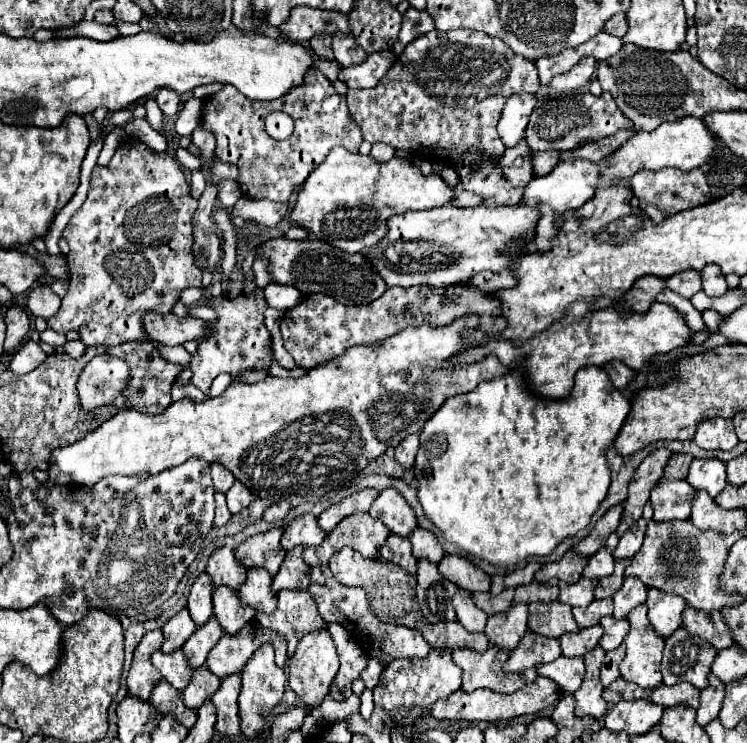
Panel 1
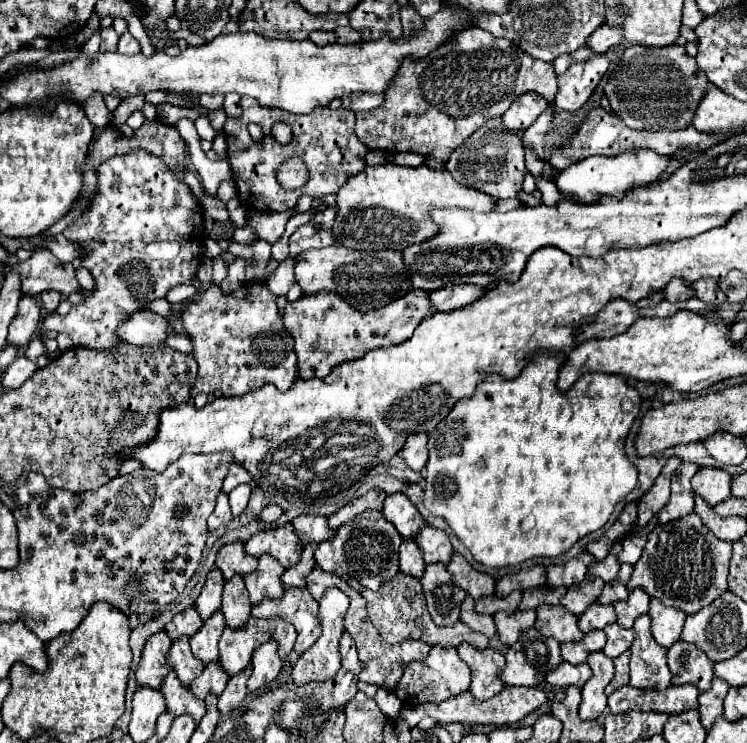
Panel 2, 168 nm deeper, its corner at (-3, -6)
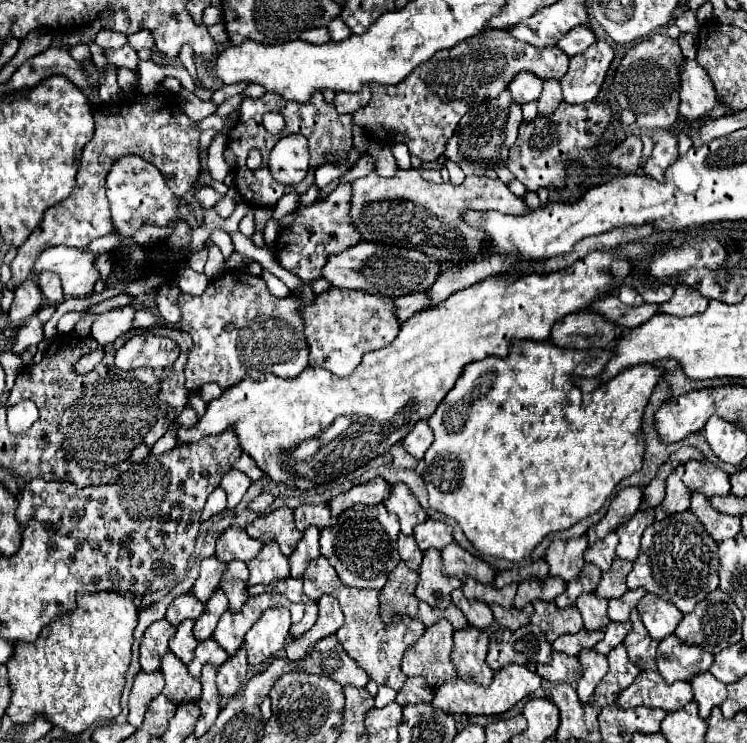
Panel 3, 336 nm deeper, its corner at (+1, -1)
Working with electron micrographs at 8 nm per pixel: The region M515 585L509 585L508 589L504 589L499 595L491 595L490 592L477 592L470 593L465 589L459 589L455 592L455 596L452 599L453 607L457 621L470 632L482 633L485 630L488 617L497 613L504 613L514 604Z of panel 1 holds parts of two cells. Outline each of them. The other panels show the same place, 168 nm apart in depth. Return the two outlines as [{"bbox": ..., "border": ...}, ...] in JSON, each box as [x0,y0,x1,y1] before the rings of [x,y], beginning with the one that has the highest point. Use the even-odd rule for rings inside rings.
[{"bbox":[472,585,515,614],"border":[[[509,585],[499,595],[491,595],[490,592],[477,592],[472,594],[473,603],[480,610],[489,614],[504,613],[514,604],[515,585]]]},{"bbox":[452,589,489,633],"border":[[[465,589],[455,592],[452,599],[457,621],[470,632],[482,633],[485,630],[489,614],[483,612],[473,603],[472,593]]]}]

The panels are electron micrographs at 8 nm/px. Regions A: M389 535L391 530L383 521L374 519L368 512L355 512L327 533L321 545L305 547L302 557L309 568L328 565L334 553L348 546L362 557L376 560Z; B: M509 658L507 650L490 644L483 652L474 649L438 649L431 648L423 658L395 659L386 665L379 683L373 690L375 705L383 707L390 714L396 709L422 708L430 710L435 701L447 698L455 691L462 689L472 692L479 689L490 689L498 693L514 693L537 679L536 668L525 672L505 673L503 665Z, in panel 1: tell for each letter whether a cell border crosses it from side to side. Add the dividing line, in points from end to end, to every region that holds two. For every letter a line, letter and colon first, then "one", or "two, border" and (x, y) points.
A: one
B: two, border (452, 650), (452, 660), (461, 669), (461, 688)

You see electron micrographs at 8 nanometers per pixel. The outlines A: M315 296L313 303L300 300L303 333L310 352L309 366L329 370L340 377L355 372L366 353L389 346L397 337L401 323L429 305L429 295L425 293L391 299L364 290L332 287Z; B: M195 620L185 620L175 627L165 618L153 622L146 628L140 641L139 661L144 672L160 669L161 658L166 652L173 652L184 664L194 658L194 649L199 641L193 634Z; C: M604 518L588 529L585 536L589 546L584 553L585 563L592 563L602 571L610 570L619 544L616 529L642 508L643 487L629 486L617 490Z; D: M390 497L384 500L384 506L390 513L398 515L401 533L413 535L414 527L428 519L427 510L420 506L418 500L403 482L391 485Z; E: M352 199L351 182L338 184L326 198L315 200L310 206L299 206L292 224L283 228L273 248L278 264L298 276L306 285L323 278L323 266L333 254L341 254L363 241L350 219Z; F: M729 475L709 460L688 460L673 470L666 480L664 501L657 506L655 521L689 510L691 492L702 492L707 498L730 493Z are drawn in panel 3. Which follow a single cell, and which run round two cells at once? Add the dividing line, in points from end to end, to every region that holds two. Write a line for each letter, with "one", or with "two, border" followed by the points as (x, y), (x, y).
A: two, border (392, 299), (393, 313), (400, 323)
B: two, border (177, 627), (168, 641), (170, 650)
C: two, border (615, 531), (608, 533), (589, 545)
D: one
E: one
F: two, border (683, 465), (684, 471), (681, 482), (691, 491)

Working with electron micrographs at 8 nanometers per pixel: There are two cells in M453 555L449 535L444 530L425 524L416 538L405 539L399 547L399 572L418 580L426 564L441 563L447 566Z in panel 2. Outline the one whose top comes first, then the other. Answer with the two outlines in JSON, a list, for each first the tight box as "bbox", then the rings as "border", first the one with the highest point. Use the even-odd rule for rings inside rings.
[{"bbox":[413,524,453,566],"border":[[[425,524],[418,536],[413,538],[416,545],[421,549],[423,559],[427,565],[441,563],[447,566],[453,555],[453,547],[450,544],[449,535],[444,530],[435,529]]]},{"bbox":[399,538,425,580],"border":[[[413,538],[403,540],[399,547],[399,572],[420,580],[425,568],[422,551]]]}]

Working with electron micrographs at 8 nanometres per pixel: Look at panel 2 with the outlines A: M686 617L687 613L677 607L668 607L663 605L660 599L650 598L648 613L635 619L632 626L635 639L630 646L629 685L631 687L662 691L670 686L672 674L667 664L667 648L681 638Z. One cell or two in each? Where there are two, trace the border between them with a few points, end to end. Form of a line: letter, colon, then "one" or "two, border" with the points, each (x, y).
A: two, border (648, 614), (651, 635), (666, 648)

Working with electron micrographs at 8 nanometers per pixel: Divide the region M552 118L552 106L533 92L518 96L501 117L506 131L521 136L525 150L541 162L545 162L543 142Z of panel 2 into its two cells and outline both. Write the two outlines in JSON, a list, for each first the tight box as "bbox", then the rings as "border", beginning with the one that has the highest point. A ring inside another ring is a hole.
[{"bbox":[501,92,550,136],"border":[[[526,92],[513,101],[501,119],[509,134],[521,136],[523,131],[530,127],[531,123],[535,123],[535,119],[550,106],[538,93]]]},{"bbox":[521,106,553,162],"border":[[[550,106],[538,116],[538,119],[535,119],[535,123],[531,123],[530,127],[527,127],[521,134],[521,141],[525,150],[531,152],[533,156],[537,156],[541,162],[545,162],[543,142],[552,118],[553,112],[552,106]]]}]

